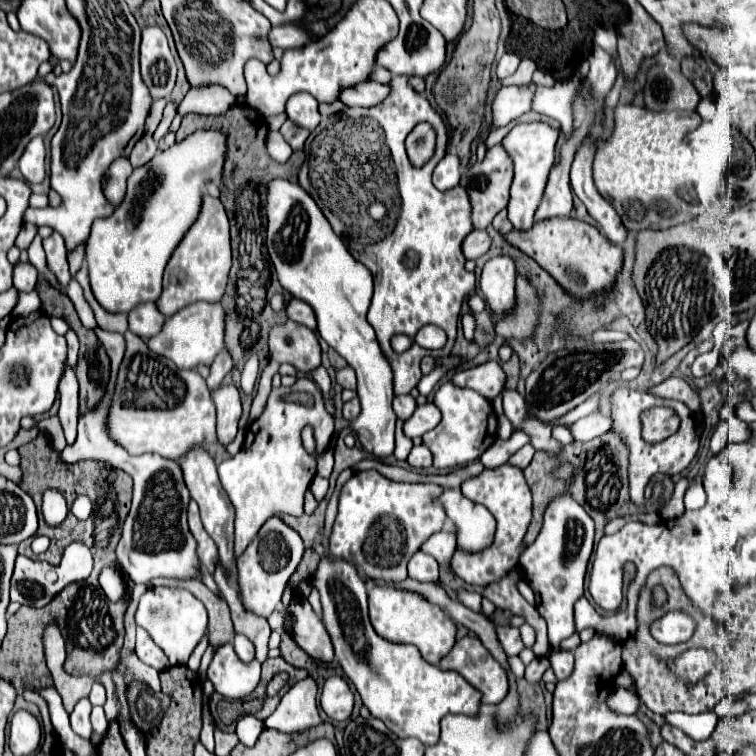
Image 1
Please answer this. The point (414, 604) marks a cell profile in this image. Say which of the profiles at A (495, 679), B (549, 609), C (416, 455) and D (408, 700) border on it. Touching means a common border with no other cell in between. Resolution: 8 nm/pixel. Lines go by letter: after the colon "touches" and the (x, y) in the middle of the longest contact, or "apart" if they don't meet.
A: touches (447, 652)
B: apart
C: apart
D: touches (401, 643)

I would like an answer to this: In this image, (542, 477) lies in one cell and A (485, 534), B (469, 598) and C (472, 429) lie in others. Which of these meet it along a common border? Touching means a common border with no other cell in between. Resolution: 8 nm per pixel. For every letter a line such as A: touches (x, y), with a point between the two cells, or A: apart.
A: apart
B: apart
C: apart

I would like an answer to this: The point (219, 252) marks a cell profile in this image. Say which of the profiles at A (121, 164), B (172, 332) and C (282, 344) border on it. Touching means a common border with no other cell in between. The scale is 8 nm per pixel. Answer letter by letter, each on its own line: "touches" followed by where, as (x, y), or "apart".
A: apart
B: touches (192, 303)
C: apart

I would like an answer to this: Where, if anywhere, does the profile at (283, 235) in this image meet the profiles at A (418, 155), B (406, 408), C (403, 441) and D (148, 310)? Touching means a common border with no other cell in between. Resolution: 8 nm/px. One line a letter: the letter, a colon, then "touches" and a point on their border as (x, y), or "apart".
A: apart
B: touches (393, 408)
C: touches (394, 436)
D: apart

